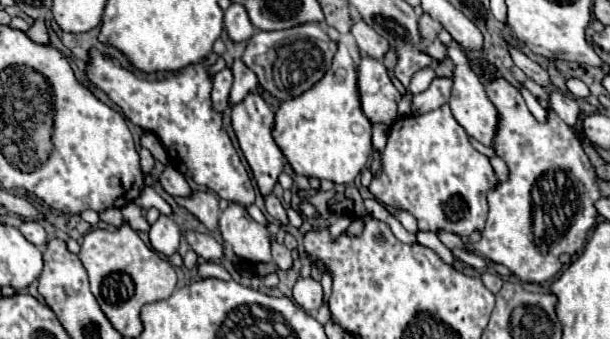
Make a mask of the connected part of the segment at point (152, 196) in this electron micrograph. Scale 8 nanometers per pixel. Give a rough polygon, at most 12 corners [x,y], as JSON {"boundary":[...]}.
{"boundary":[[153,189],[141,191],[145,209],[157,207],[163,215],[173,213],[169,203]]}

